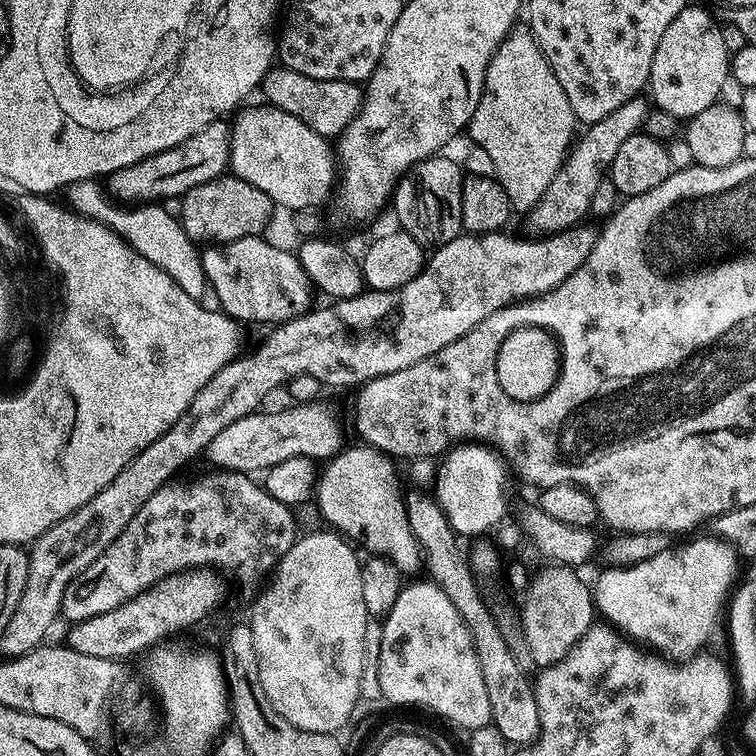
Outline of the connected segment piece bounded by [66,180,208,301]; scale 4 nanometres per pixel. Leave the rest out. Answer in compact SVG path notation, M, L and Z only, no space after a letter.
M83 180L68 185L67 205L80 216L98 221L119 235L136 253L141 254L148 262L158 266L164 273L170 274L178 286L185 290L190 298L203 301L208 292L207 280L201 266L199 249L195 241L185 234L179 220L170 217L162 210L159 203L140 202L127 204L112 195L101 181Z

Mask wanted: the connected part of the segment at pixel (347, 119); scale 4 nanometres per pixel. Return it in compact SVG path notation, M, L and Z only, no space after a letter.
M273 66L264 75L263 92L268 99L265 101L271 107L286 110L286 114L294 114L298 122L306 122L310 130L325 138L336 138L343 134L352 120L359 115L362 105L362 88L359 83L350 80L306 78L306 74L298 74L298 70L283 66Z

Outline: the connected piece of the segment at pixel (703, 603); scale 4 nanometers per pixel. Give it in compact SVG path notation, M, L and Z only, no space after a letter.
M718 538L707 539L692 540L681 548L679 546L667 548L662 554L654 554L654 558L646 558L646 562L638 562L629 568L605 567L605 572L597 578L596 584L594 580L595 611L599 615L601 612L609 620L605 621L617 633L623 634L629 641L653 653L661 652L656 654L669 661L684 662L697 655L703 649L700 647L711 638L712 631L716 628L716 619L719 616L721 619L725 611L726 601L734 588L732 579L736 576L736 563L738 563L735 551L727 543Z

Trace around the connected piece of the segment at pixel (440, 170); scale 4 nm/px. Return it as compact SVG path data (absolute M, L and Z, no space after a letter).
M437 154L419 160L409 172L401 176L396 190L390 197L391 207L396 207L396 220L403 231L408 232L425 249L441 248L446 242L461 235L462 222L462 186L465 173L461 165L456 164L448 154Z

